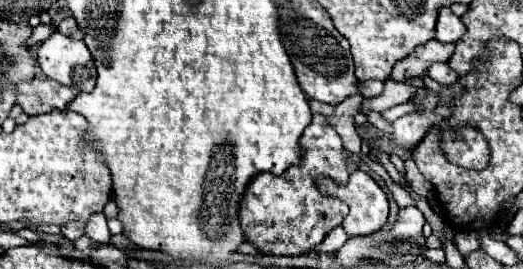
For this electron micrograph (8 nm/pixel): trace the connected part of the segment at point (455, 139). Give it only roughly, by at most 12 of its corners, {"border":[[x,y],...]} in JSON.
{"border":[[471,126],[441,132],[445,158],[457,166],[483,170],[489,144]]}

